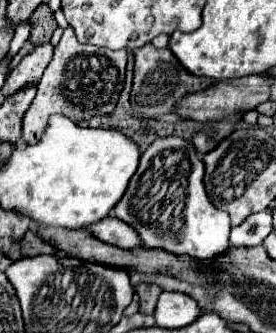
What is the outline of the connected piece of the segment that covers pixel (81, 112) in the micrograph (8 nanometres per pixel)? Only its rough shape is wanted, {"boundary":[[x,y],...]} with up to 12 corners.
{"boundary":[[68,25],[24,115],[38,143],[48,117],[114,111],[126,49],[78,43]]}

